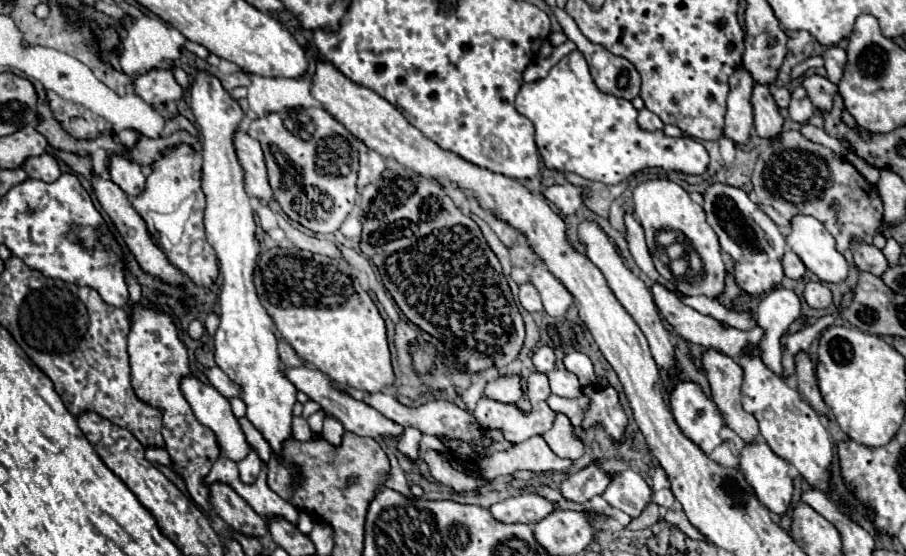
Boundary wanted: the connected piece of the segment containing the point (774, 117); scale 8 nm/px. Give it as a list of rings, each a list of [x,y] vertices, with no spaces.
[[[754,86],[752,92],[752,106],[754,106],[754,126],[760,138],[768,138],[768,140],[776,140],[782,132],[784,126],[784,118],[768,90],[768,86]]]

